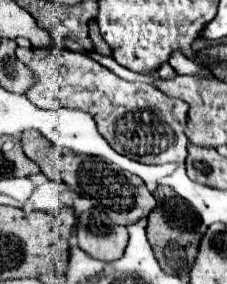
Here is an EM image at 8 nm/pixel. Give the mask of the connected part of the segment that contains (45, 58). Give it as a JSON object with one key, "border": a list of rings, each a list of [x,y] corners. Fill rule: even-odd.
{"border":[[[52,45],[46,49],[18,47],[16,57],[38,77],[38,83],[26,93],[34,105],[44,109],[82,109],[90,113],[108,145],[134,161],[142,161],[146,165],[160,165],[170,161],[184,163],[188,155],[188,139],[184,135],[188,105],[182,99],[170,99],[152,83],[124,81],[98,65],[92,57],[72,53],[62,45]]]}

